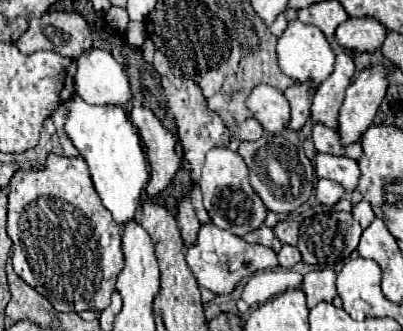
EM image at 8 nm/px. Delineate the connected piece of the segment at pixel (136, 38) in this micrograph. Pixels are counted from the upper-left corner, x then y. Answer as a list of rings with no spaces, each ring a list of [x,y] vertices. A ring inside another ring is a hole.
[[[129,21],[129,27],[125,31],[125,40],[129,45],[141,47],[145,41],[145,25],[139,21]]]

